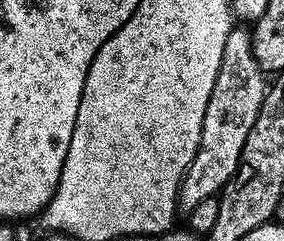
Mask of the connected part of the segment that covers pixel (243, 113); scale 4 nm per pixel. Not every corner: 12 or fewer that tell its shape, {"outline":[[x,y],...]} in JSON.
{"outline":[[234,25],[177,193],[182,215],[235,176],[267,78]]}

